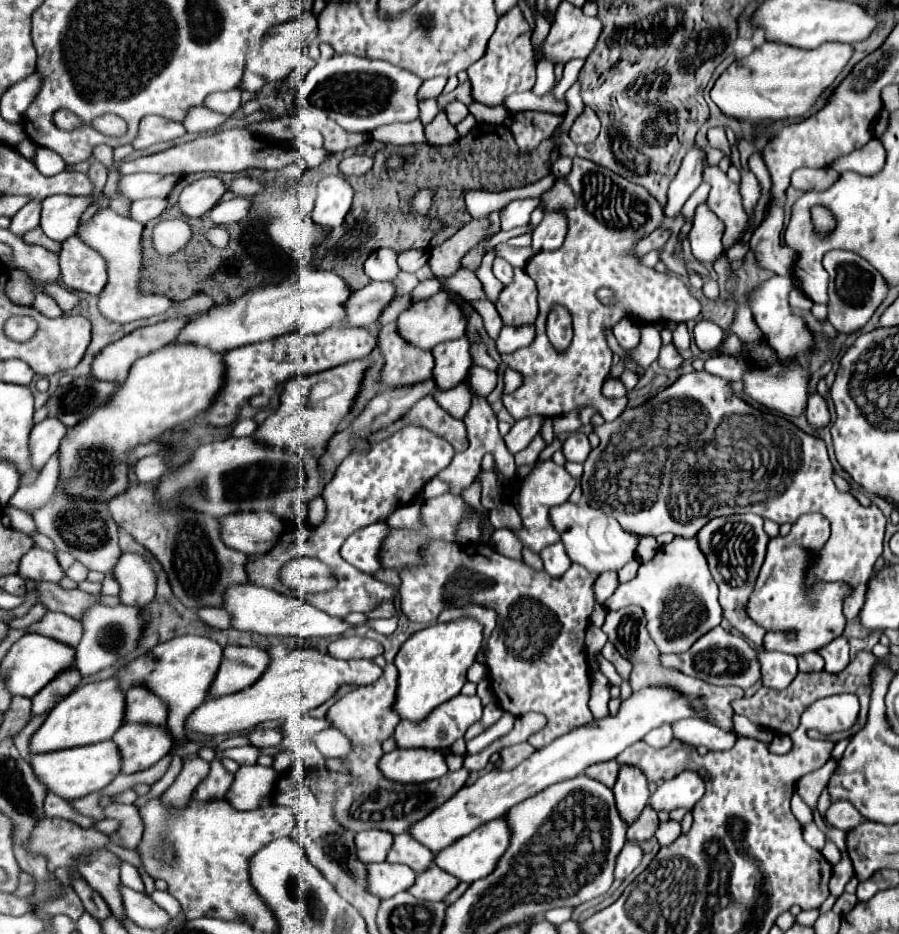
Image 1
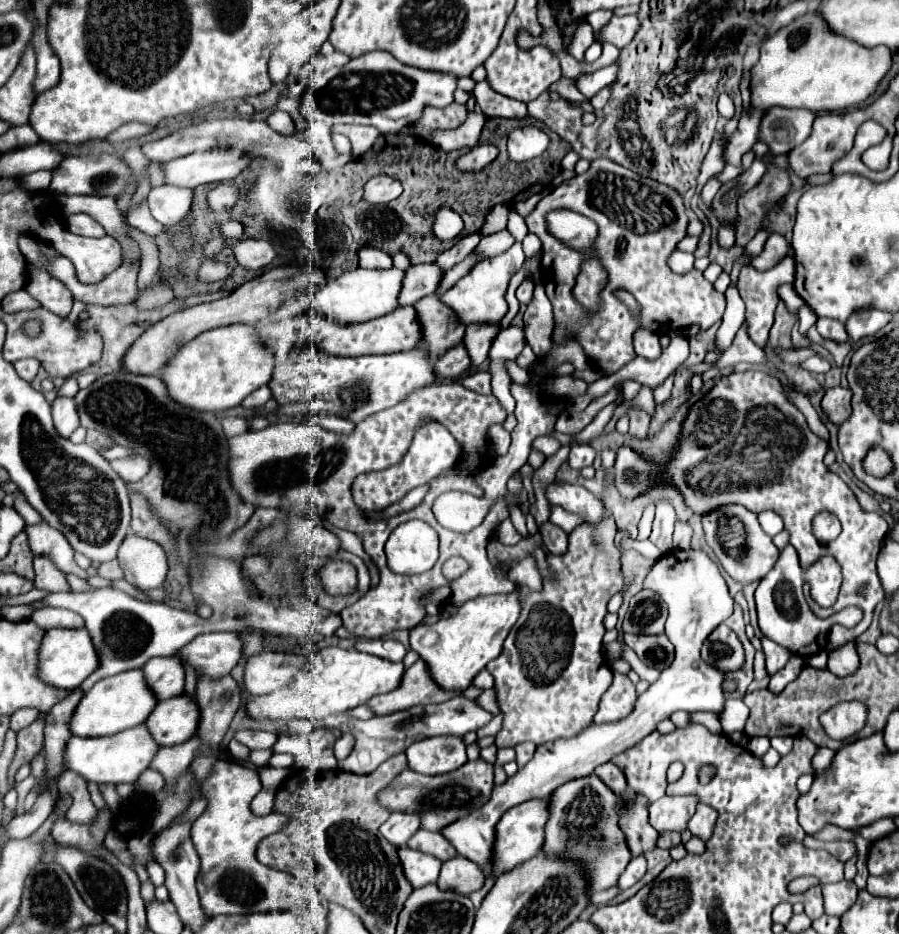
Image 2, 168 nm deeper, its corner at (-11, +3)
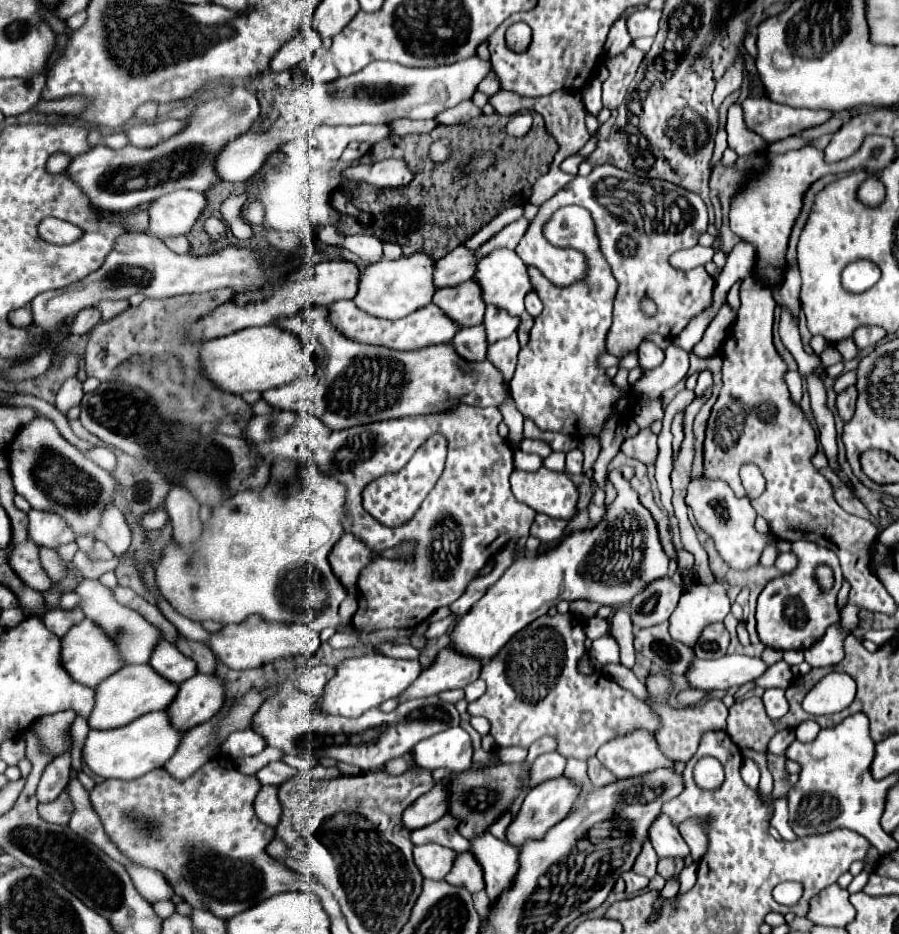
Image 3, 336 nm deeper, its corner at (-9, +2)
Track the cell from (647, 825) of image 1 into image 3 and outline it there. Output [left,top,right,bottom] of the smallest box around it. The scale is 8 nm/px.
[657,857,685,879]

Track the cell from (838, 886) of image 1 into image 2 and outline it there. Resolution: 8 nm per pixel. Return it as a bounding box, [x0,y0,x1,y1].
[821,882,857,916]

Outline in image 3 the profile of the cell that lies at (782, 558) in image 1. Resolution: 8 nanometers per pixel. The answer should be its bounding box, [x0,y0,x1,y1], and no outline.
[757,540,843,651]

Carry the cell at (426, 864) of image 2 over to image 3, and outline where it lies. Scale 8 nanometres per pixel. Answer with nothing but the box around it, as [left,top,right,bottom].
[413,845,455,881]

